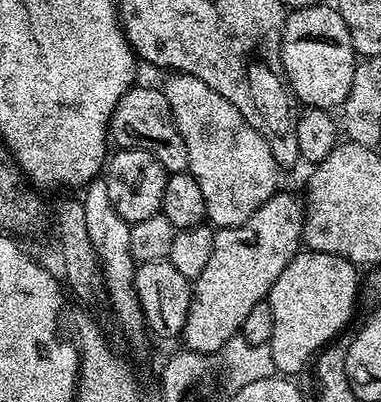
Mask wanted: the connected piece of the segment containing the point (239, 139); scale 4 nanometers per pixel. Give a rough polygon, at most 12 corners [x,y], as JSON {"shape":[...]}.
{"shape":[[183,73],[162,90],[216,229],[278,190],[270,145]]}

